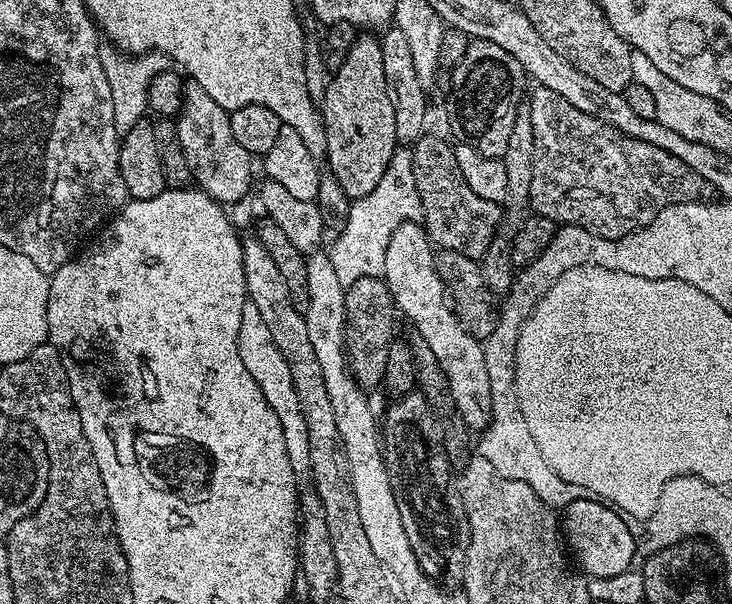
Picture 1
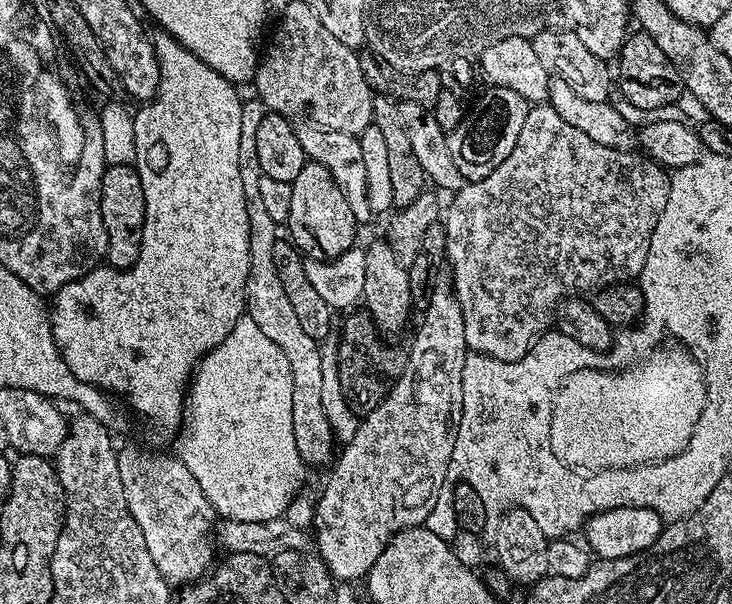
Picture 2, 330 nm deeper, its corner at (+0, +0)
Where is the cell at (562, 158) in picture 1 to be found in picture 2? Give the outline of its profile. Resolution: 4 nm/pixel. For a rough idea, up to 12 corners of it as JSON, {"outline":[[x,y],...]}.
{"outline":[[529,107],[446,208],[466,342],[520,360],[552,296],[639,277],[670,176]]}

